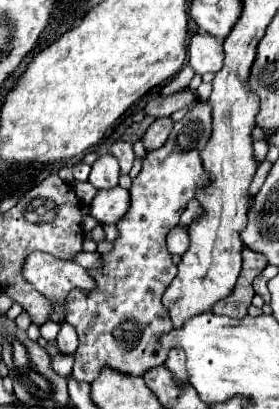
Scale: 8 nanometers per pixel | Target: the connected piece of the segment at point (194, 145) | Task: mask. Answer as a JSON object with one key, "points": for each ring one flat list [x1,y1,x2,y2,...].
{"points":[[197,101,187,111,187,115,173,125,173,131,167,143,161,149,147,153,147,157,143,159,143,169,133,179,133,185,131,185,131,211,123,217,123,221,117,223,119,239,113,243,113,251,103,255,103,269,89,271,97,281,97,289,91,293,75,289,67,295,65,321,73,325,79,335,79,347,75,351,75,365,71,373,75,381,91,383,95,381,95,377,99,377,101,369,105,367,125,373,125,375,141,377,149,369,165,363,169,351,159,345,159,337,171,331,173,325,165,307,161,305,161,297,177,275,177,267,171,261,171,255,165,247,165,237,179,223,181,213,185,211,187,203,195,197,195,193,211,181,211,175,205,171,199,157,209,137,211,137,211,105,209,101]]}

